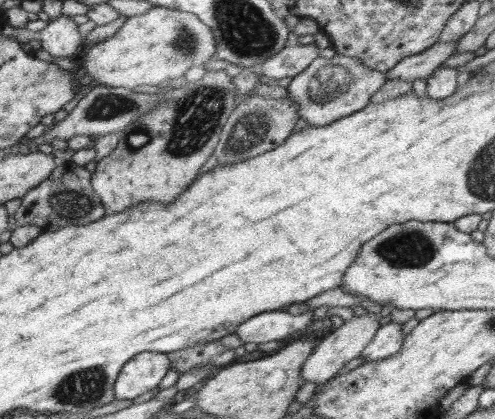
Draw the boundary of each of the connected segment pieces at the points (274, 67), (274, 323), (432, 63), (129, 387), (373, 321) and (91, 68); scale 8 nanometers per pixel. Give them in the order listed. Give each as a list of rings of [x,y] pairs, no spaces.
[[[292,41],[261,64],[263,74],[274,79],[292,78],[308,68],[319,50],[315,43],[301,45]]]
[[[286,310],[266,312],[242,322],[235,328],[235,333],[245,343],[258,345],[272,340],[285,343],[291,339],[291,335],[314,321],[313,317],[312,310],[300,316],[292,316]]]
[[[451,40],[447,43],[438,41],[417,55],[403,58],[394,68],[386,72],[387,80],[400,78],[412,83],[416,78],[420,78],[426,81],[433,70],[456,52],[457,41]]]
[[[143,352],[134,355],[119,372],[115,380],[117,399],[132,400],[156,388],[171,369],[167,353]]]
[[[364,314],[364,316],[354,316],[350,320],[344,321],[344,323],[337,329],[333,329],[332,332],[324,337],[312,354],[306,359],[306,362],[301,368],[301,379],[303,382],[315,382],[318,385],[330,380],[333,376],[336,376],[337,372],[350,360],[361,356],[368,343],[374,338],[376,331],[381,327],[380,315],[377,314]]]
[[[154,5],[145,14],[128,17],[114,36],[88,47],[84,68],[92,79],[107,87],[134,89],[142,84],[167,86],[184,81],[184,74],[192,66],[204,64],[217,53],[213,32],[195,14],[170,10]]]

